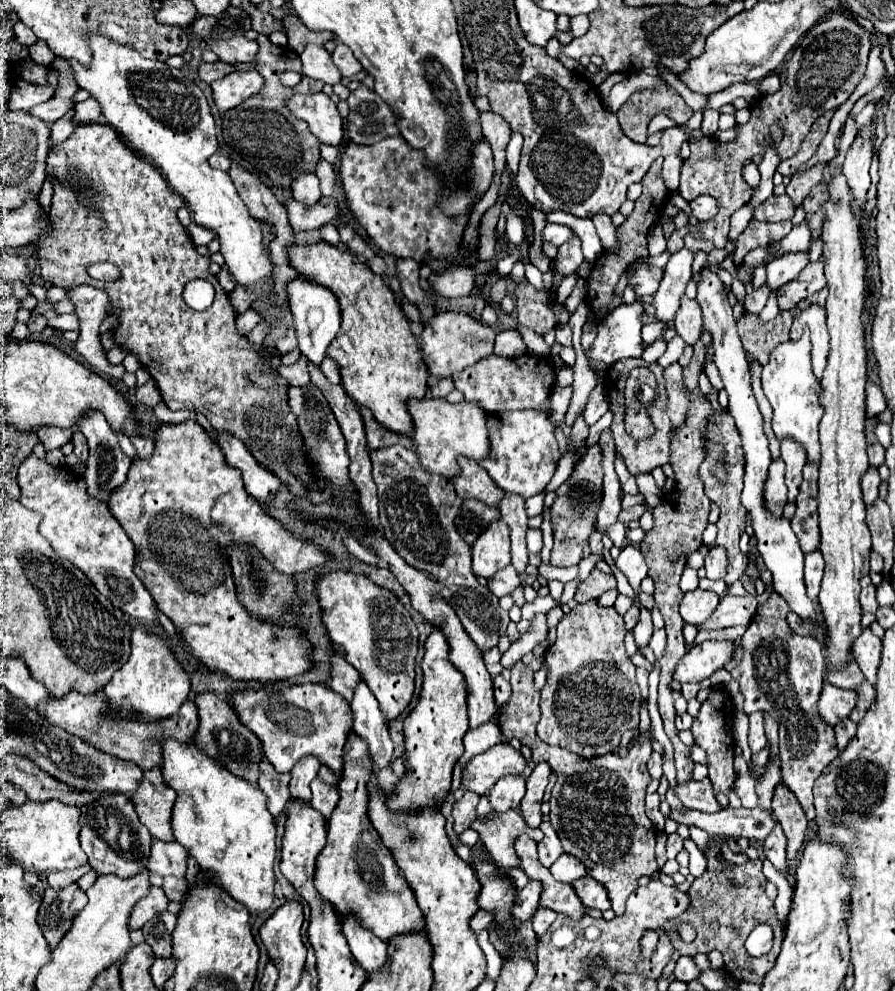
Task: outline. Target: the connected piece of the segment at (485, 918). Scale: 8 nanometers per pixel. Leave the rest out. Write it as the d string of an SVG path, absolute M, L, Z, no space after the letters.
M478 911L476 913L476 917L470 921L470 927L478 933L480 929L484 929L484 927L488 927L490 923L494 923L494 913L490 913L490 911Z

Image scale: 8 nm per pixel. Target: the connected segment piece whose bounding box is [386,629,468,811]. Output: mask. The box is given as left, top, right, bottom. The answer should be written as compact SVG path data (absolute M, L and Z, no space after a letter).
M432 629L432 633L426 639L426 653L422 659L422 691L418 697L416 707L408 713L408 717L402 721L404 723L404 765L406 773L398 781L398 785L392 789L390 795L386 795L386 805L390 811L420 811L426 807L438 807L440 799L444 801L450 793L450 783L452 783L452 769L456 761L464 753L462 737L468 731L468 713L466 713L466 681L462 681L462 675L458 675L458 669L450 665L448 661L448 645L446 637L440 629Z

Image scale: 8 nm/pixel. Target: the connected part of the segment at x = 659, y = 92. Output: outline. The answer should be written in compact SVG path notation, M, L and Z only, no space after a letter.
M668 85L640 89L632 93L616 115L626 137L630 137L636 143L646 143L648 123L658 113L668 115L678 125L684 125L692 117L692 109Z

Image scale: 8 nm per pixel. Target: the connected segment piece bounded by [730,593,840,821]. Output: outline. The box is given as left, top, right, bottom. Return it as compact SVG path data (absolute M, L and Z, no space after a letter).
M776 593L762 603L742 637L744 655L740 663L730 671L730 675L740 683L744 695L744 713L768 711L780 725L780 763L782 779L780 783L788 787L798 803L802 805L806 819L814 819L812 787L826 765L838 757L838 747L834 739L834 729L818 717L818 693L824 685L824 653L822 645L814 637L800 637L790 631L786 615L790 607Z

